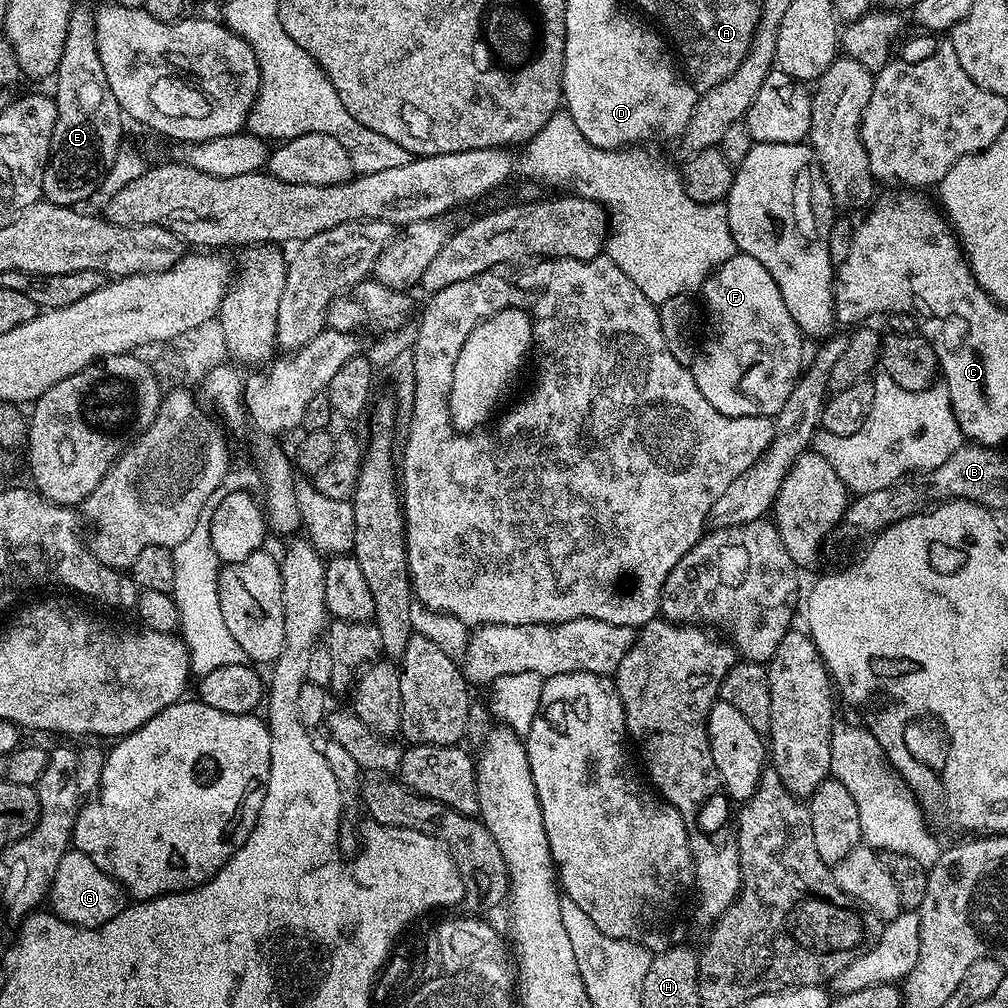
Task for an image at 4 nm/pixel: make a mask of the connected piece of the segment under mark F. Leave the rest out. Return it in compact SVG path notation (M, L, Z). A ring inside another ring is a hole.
M734 254L705 280L702 295L708 307L708 337L705 340L703 337L702 347L690 366L698 390L702 390L706 402L710 402L714 410L727 416L776 417L800 378L805 341L800 327L790 318L790 310L786 310L786 302L782 302L774 278L770 278L766 266L762 266L758 258Z

